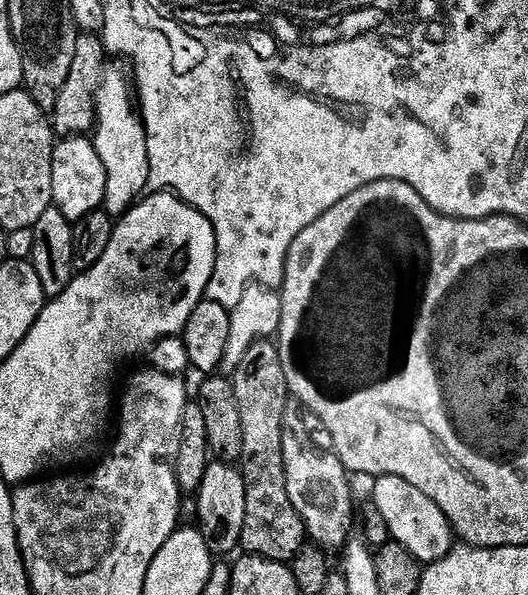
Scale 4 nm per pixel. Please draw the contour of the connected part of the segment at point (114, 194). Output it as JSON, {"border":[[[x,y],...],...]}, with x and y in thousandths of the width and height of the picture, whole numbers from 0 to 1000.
{"border":[[[203,121],[193,133],[193,145],[178,163],[178,215],[174,235],[182,247],[182,261],[189,261],[189,274],[197,274],[201,321],[193,343],[206,365],[229,368],[239,356],[261,343],[278,323],[277,309],[284,292],[280,274],[280,234],[277,210],[258,175],[250,143],[223,123]]]}

